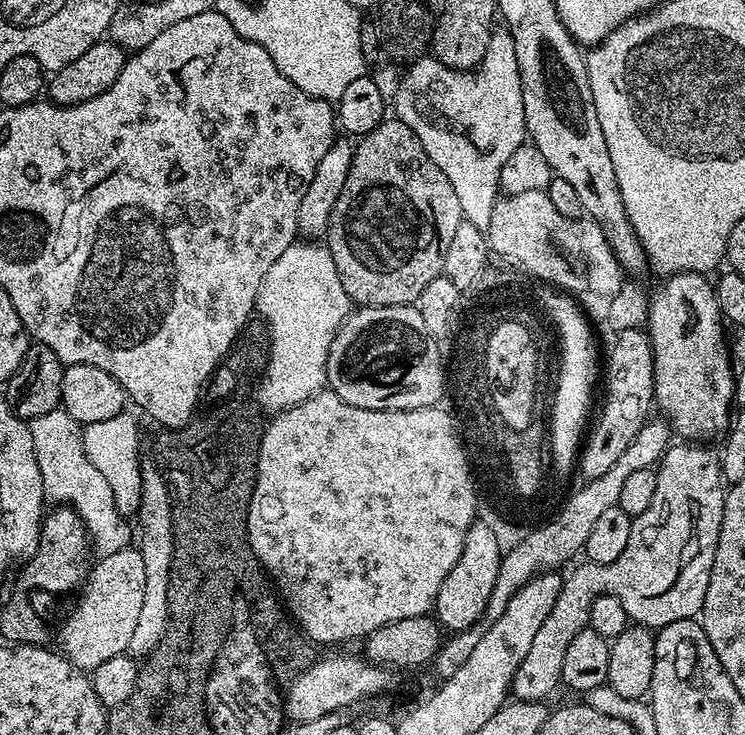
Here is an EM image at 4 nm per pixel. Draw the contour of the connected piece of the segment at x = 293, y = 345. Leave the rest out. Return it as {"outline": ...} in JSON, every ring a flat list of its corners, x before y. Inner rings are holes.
{"outline":[[310,242,306,249,289,249,267,278,260,294,260,307,256,309,263,323,272,321,273,328,272,349,266,352,272,367,265,381,264,404,268,408,282,408,285,404,294,407,325,391,330,342,334,342,334,334,338,334,348,316,350,301,346,290,342,290,342,278,338,278,330,250,320,242]]}

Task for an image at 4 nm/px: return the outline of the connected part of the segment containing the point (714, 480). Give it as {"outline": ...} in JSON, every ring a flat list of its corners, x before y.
{"outline":[[700,442,676,443,673,443,658,461,658,486,654,490,654,498,650,506,642,510,642,514,634,517,630,526,630,539,626,541,626,550,622,550,622,555,614,558,614,562,605,564,581,562,568,577,563,577,560,593,554,602,554,610,546,614,542,630,538,630,526,658,522,658,522,666,518,666,512,679,510,692,515,699,544,702,556,687,561,687,560,675,562,662,566,658,566,646,570,646,570,641,577,636,578,630,588,627,590,606,594,606,594,598,618,598,631,623,642,624,653,630,665,628,670,622,699,617,700,607,706,598,706,586,710,586,710,570,714,566,714,550,718,546,718,534,722,526,726,488,722,483,720,461,713,449,711,452,710,449,704,448,708,446]]}

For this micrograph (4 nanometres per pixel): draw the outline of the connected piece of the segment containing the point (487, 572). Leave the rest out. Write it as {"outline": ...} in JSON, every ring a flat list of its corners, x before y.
{"outline":[[474,522,466,534,462,554,458,562,454,562,454,570,446,574,446,582,442,582,442,590,438,590,434,616,441,629,455,634,472,627,481,620,486,610,486,602,490,602,494,582,498,582,501,555,502,541,498,533,488,522]]}

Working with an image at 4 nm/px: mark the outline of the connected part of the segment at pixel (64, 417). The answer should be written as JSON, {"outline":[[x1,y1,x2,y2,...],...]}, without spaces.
{"outline":[[63,408,56,409,48,414,42,414,41,417,29,421,28,425,34,441,35,456,38,458,39,469,42,472,45,499,54,504,69,505,69,507,76,510,88,531,93,551,99,557,109,556,117,553,118,550,129,547,132,542,130,538,132,536,133,539,134,536,133,529,131,532,127,524,129,521,117,510,115,496,108,480,87,456,83,444,81,425,70,418,68,412]]}

